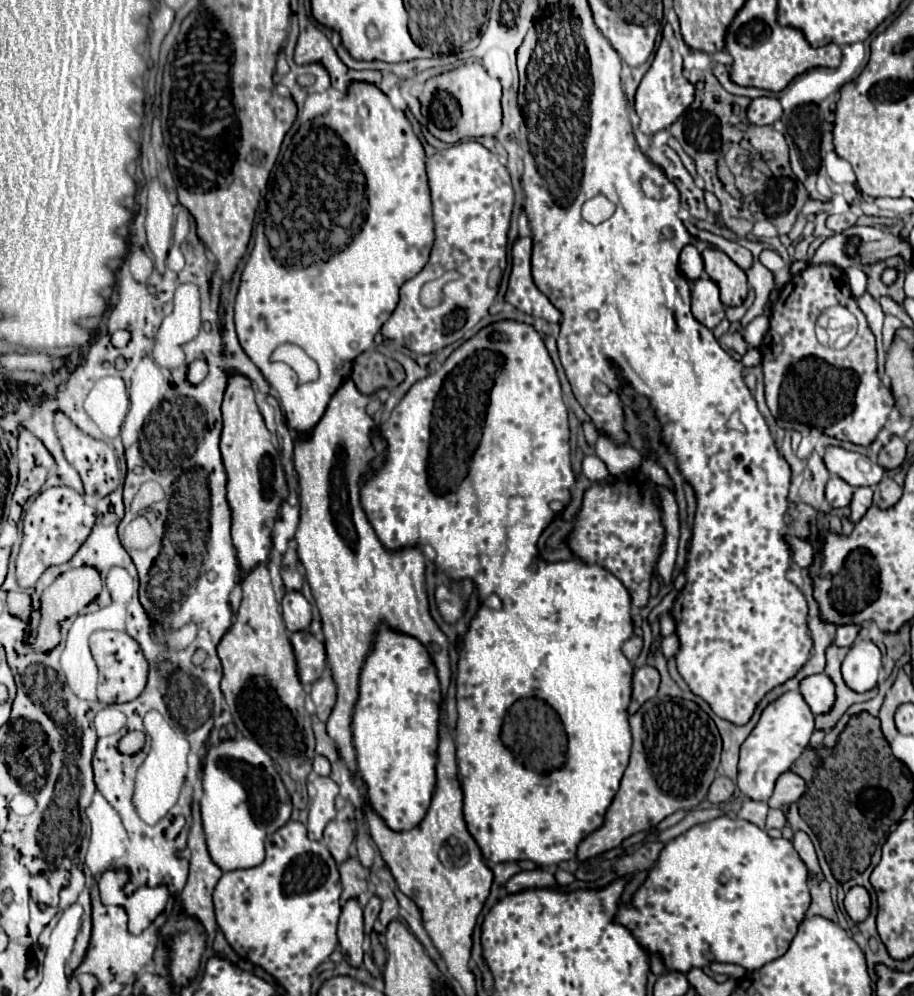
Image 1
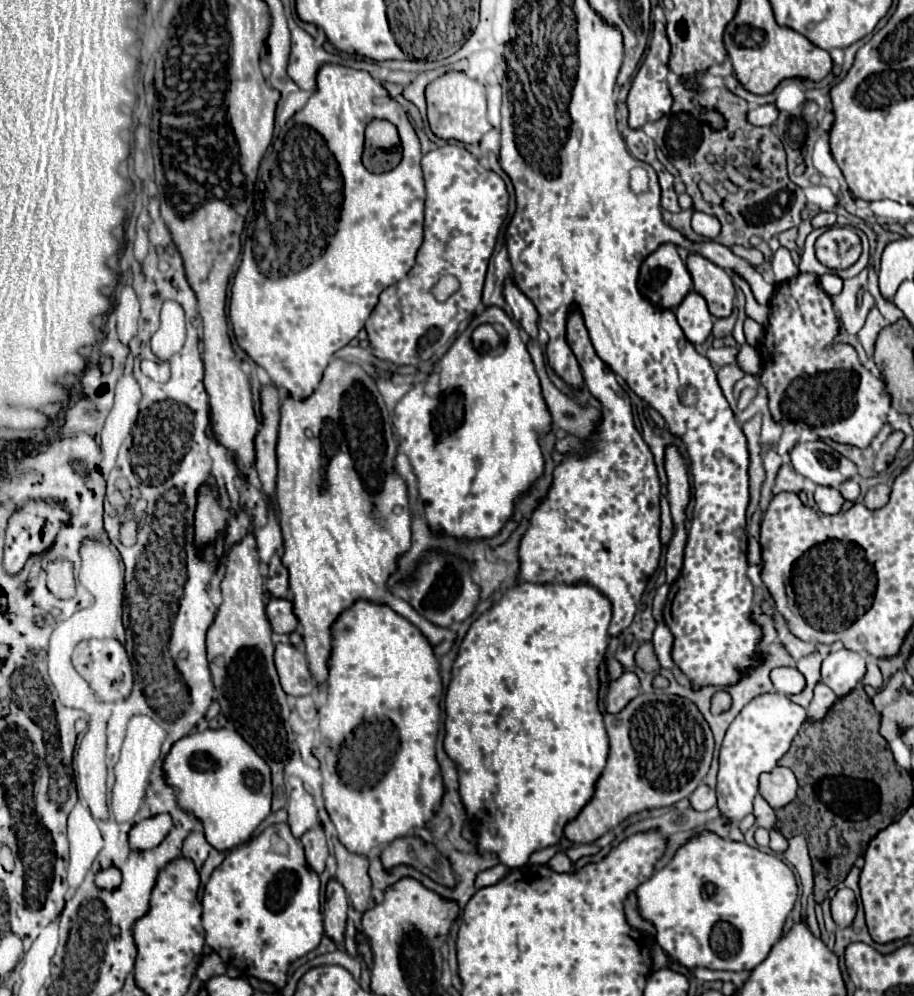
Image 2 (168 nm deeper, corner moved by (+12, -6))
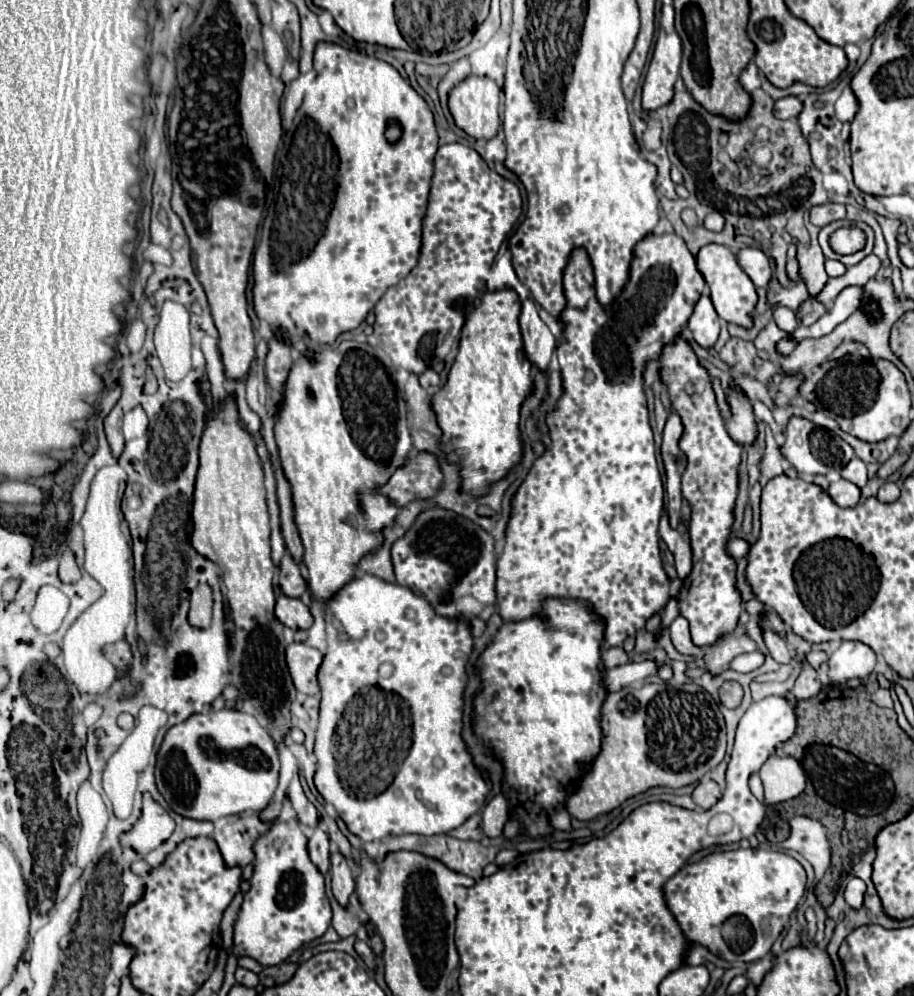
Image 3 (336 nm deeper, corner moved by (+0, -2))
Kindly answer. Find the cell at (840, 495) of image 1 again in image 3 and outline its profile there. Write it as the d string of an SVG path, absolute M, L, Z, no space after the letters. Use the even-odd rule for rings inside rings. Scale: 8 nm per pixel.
M842 478L842 480L830 484L828 496L830 496L838 506L844 506L844 508L846 508L846 506L856 506L856 504L858 504L858 498L860 498L860 488Z

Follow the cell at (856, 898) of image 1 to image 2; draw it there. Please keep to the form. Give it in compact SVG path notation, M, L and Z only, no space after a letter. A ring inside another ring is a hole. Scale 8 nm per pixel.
M838 888L836 896L832 898L832 918L840 928L852 924L856 916L856 896L850 888Z

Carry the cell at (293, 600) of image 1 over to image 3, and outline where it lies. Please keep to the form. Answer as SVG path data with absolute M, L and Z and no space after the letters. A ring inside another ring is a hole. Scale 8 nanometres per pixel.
M280 596L276 600L276 618L292 630L308 630L314 622L310 608L302 604L302 600L288 596Z

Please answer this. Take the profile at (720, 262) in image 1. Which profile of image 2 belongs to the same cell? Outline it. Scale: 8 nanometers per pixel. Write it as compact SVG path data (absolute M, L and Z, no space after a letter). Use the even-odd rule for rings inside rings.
M696 252L688 256L686 268L694 280L694 290L708 302L710 314L714 318L728 318L734 302L734 284L730 274Z

